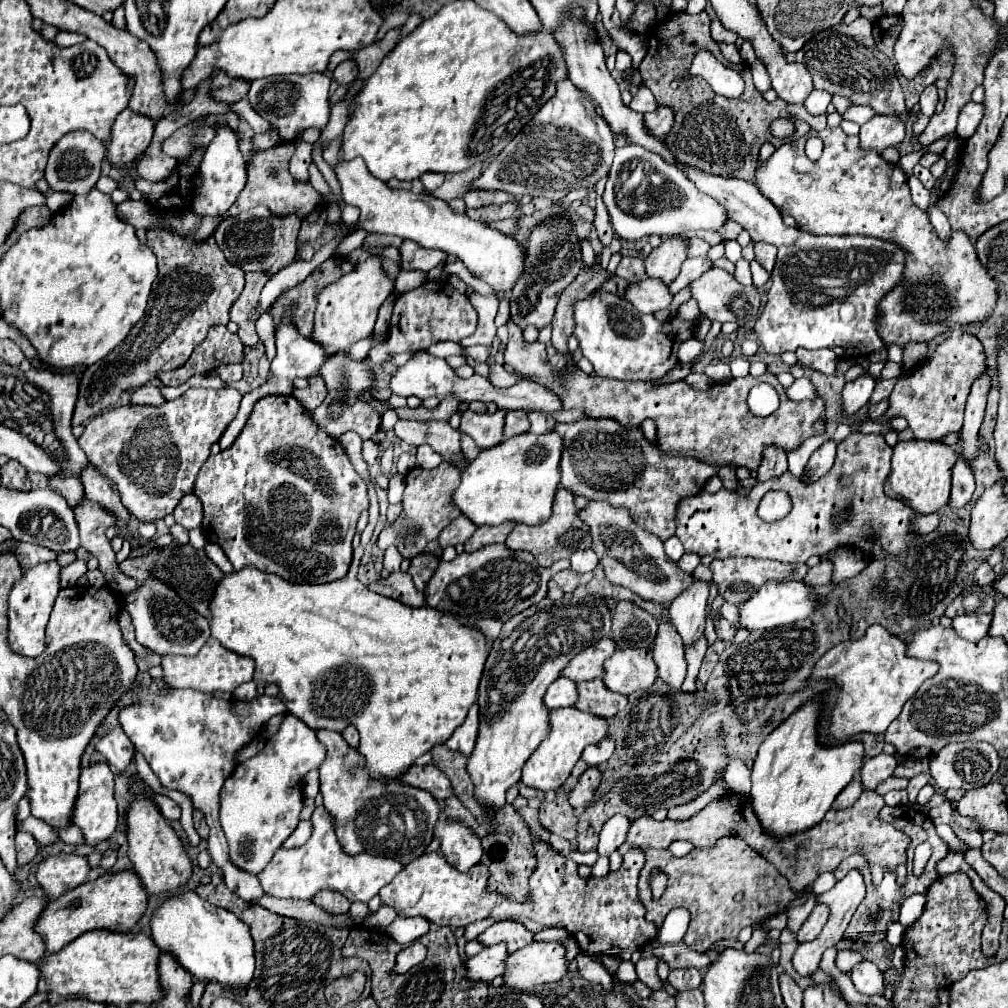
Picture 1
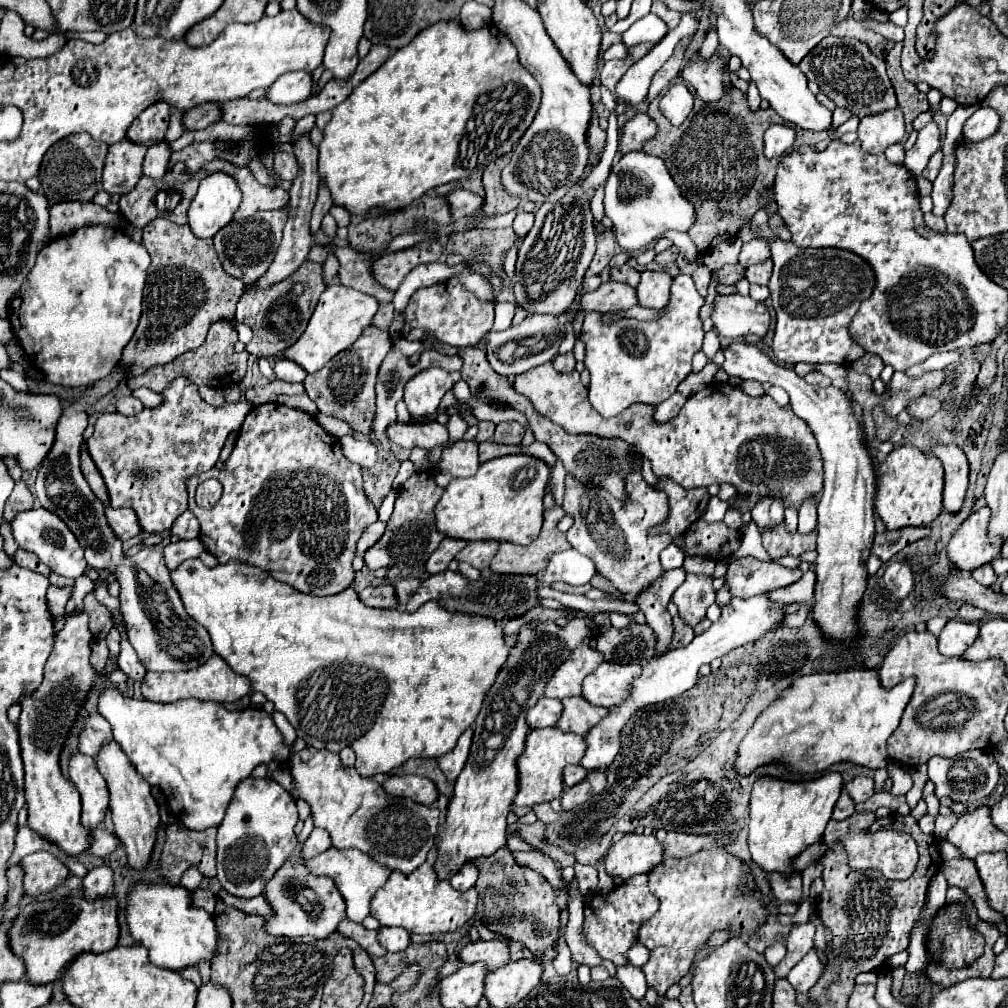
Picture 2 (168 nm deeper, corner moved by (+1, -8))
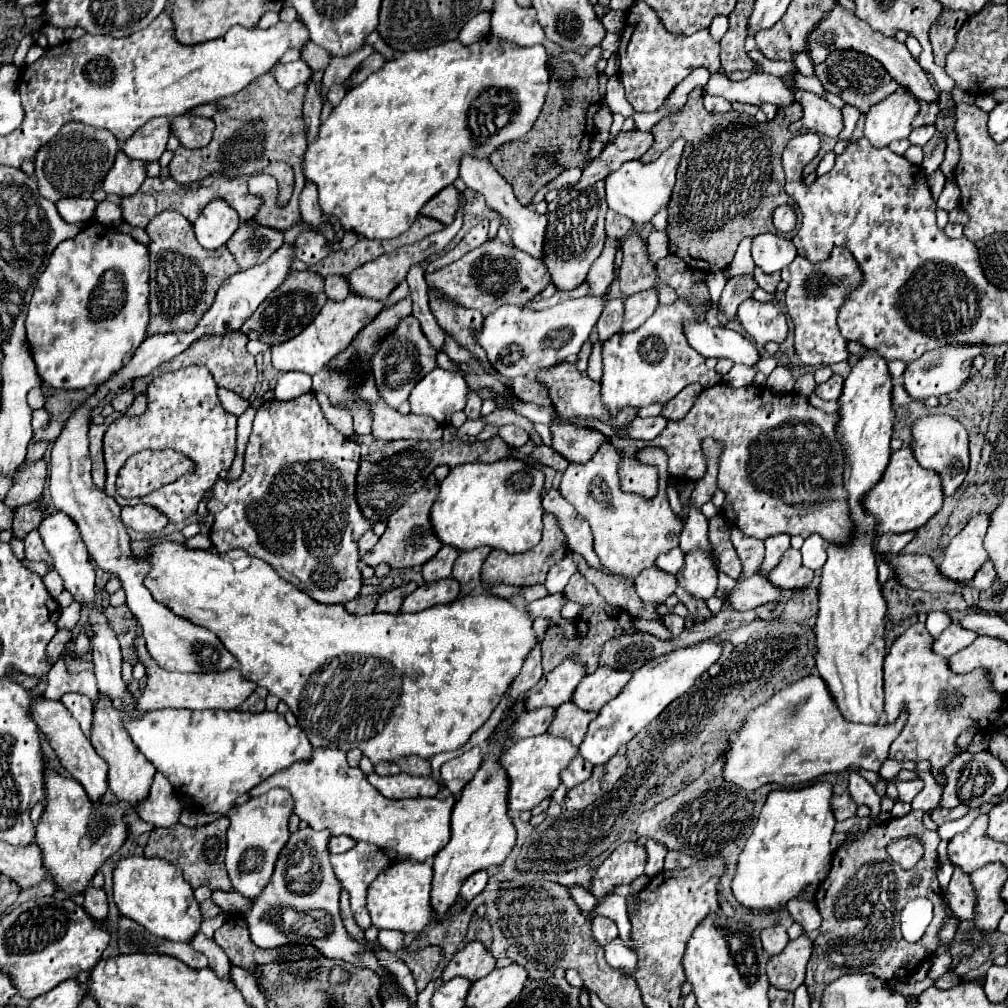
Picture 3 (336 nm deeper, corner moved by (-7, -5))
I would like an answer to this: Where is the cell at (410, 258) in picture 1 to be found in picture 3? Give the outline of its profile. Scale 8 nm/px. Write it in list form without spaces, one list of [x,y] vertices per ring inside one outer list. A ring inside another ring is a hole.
[[[460,198],[460,206],[458,206],[458,212],[456,212],[454,222],[448,224],[444,230],[434,232],[434,234],[426,236],[424,240],[420,240],[420,242],[416,242],[416,244],[398,248],[398,250],[394,250],[390,256],[384,254],[384,256],[380,256],[380,258],[372,260],[372,262],[368,262],[368,264],[364,264],[364,266],[360,266],[360,268],[356,268],[354,272],[350,272],[350,274],[348,274],[350,292],[356,294],[356,296],[366,296],[366,298],[374,298],[374,300],[386,302],[388,294],[406,278],[410,266],[416,264],[416,262],[424,262],[426,258],[430,258],[430,256],[434,256],[436,252],[440,252],[440,250],[456,236],[456,232],[462,228],[462,222],[464,222],[464,198]]]

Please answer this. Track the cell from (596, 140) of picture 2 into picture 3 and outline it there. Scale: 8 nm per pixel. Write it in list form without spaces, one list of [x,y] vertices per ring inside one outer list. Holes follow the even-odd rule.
[[[592,48],[588,52],[588,56],[580,58],[574,52],[564,52],[562,60],[574,66],[574,76],[572,76],[572,86],[570,88],[562,88],[560,86],[560,76],[556,72],[550,74],[550,90],[546,92],[546,102],[542,106],[542,112],[536,120],[536,124],[530,128],[530,132],[518,140],[510,140],[502,146],[498,146],[492,154],[492,166],[512,184],[514,194],[518,198],[520,204],[530,206],[534,194],[546,186],[550,180],[558,178],[560,172],[564,172],[566,168],[574,168],[574,166],[588,166],[590,160],[586,158],[588,152],[588,144],[594,136],[594,114],[600,110],[600,102],[602,96],[598,94],[598,72],[596,72],[596,62],[600,60],[600,52],[602,48]],[[536,152],[542,152],[544,156],[548,156],[548,160],[552,162],[552,168],[546,174],[534,174],[532,170],[532,160],[536,156]]]

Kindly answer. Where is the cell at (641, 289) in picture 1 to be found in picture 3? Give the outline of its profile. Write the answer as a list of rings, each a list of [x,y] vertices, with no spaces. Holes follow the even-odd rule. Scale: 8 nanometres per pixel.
[[[584,296],[578,300],[564,298],[552,308],[530,310],[518,306],[500,306],[488,314],[476,332],[476,342],[486,350],[490,366],[504,378],[526,376],[542,368],[560,364],[570,354],[578,354],[588,340],[594,324],[606,306],[604,296]]]

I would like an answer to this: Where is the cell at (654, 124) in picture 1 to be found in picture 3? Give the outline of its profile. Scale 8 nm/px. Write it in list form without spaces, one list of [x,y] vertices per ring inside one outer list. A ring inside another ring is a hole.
[[[620,132],[614,144],[608,144],[604,152],[594,158],[584,170],[580,180],[572,186],[572,190],[582,190],[588,186],[594,186],[602,176],[606,176],[612,168],[620,168],[628,160],[638,160],[654,142],[652,132]]]

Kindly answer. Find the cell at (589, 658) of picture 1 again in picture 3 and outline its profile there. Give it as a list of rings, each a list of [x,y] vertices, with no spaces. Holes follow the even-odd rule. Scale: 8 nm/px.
[[[564,660],[564,664],[544,674],[536,684],[536,688],[528,690],[526,710],[534,710],[542,706],[558,708],[560,704],[570,702],[574,688],[584,676],[586,672],[582,664],[576,664],[574,660]]]

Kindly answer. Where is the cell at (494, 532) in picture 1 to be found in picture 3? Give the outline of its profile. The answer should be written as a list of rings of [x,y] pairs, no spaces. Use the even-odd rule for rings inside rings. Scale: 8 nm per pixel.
[[[474,548],[470,552],[458,554],[458,558],[454,562],[452,578],[456,578],[460,582],[462,594],[470,594],[472,590],[476,590],[480,586],[480,568],[490,552],[492,552],[490,548]]]

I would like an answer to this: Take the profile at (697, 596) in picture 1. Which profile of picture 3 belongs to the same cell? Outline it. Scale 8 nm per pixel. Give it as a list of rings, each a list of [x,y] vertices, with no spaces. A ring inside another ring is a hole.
[[[696,548],[688,550],[684,566],[676,574],[678,584],[688,590],[692,596],[708,600],[718,590],[718,570],[716,564],[708,558],[706,550]]]

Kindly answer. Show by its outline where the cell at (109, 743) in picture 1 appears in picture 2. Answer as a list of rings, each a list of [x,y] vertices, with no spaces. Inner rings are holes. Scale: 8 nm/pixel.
[[[92,713],[80,733],[80,743],[78,743],[80,751],[88,757],[98,757],[102,745],[110,741],[112,741],[112,729],[108,721],[102,715]]]

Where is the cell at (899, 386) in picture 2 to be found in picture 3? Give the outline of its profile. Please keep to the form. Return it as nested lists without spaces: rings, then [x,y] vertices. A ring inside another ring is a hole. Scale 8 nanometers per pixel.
[[[950,344],[950,346],[940,346],[930,352],[924,352],[924,356],[920,356],[918,360],[906,366],[906,372],[904,372],[906,392],[916,400],[924,400],[930,396],[942,396],[958,390],[970,376],[972,360],[984,354],[984,348],[986,348],[984,344]]]

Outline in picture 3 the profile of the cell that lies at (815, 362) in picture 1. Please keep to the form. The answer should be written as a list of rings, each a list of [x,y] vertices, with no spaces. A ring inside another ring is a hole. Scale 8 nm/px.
[[[834,374],[826,384],[816,386],[816,394],[822,400],[836,400],[842,394],[842,384],[844,384],[844,378],[840,374]]]

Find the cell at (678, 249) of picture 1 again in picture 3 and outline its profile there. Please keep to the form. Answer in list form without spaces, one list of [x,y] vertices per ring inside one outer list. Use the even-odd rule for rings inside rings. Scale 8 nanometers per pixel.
[[[644,290],[634,296],[628,296],[624,300],[624,322],[620,332],[632,332],[638,326],[642,326],[656,310],[656,304],[658,304],[656,290]]]

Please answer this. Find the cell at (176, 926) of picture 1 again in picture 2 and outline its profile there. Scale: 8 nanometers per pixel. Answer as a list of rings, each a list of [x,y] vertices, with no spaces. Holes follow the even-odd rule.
[[[136,885],[128,895],[128,927],[136,943],[150,951],[150,961],[158,967],[182,971],[200,961],[218,957],[220,933],[208,911],[192,903],[190,891],[180,885]]]

